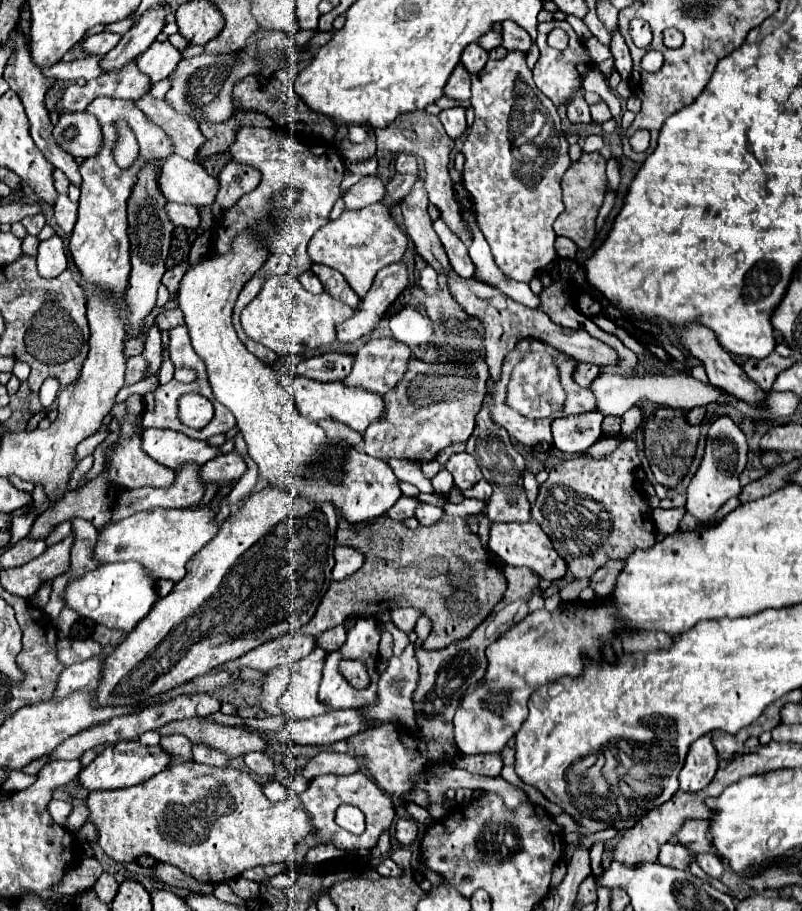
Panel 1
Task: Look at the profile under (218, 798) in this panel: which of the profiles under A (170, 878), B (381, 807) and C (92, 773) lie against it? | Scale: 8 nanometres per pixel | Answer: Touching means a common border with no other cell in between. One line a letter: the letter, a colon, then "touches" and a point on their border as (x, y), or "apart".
A: touches (185, 873)
B: touches (310, 817)
C: touches (134, 784)

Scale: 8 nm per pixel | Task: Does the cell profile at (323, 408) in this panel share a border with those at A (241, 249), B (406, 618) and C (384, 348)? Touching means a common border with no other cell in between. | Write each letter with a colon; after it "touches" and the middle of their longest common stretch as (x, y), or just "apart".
A: touches (299, 409)
B: apart
C: touches (362, 387)

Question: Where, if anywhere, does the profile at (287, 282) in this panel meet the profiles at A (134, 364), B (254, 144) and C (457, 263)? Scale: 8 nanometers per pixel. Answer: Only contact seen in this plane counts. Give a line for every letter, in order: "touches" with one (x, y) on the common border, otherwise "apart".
A: apart
B: touches (249, 302)
C: apart

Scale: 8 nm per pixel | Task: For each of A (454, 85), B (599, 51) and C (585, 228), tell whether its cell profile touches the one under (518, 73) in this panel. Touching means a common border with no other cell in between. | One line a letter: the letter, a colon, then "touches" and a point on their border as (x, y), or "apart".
A: touches (470, 86)
B: apart
C: touches (562, 200)

